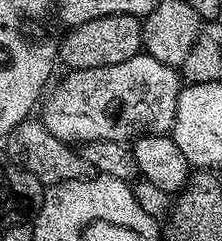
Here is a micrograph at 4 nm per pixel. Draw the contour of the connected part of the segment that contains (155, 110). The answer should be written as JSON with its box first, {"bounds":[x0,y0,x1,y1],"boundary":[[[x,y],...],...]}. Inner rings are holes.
{"bounds":[41,51,181,143],"boundary":[[[141,51],[133,59],[125,59],[125,63],[113,63],[113,67],[76,69],[66,75],[55,90],[46,94],[41,105],[43,126],[57,139],[68,143],[101,139],[127,143],[149,133],[172,132],[181,90],[176,66],[157,63],[157,59]]]}

